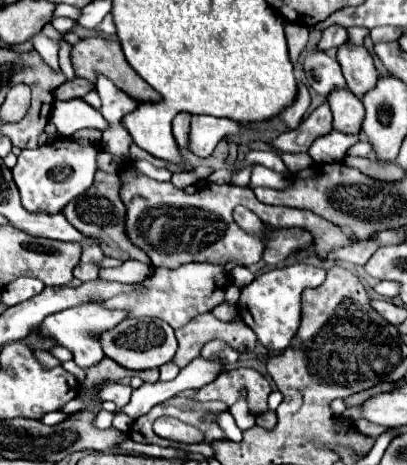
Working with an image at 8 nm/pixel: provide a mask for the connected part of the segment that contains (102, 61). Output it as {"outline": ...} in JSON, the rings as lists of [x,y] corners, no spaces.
{"outline":[[[85,38],[81,40],[79,44],[73,46],[73,68],[75,68],[75,74],[81,76],[81,78],[87,78],[93,82],[93,76],[95,72],[101,72],[105,74],[119,90],[123,90],[125,94],[129,94],[133,100],[137,102],[159,102],[161,96],[157,90],[153,90],[127,62],[123,50],[121,50],[121,44],[117,40],[105,40],[105,38]]]}

